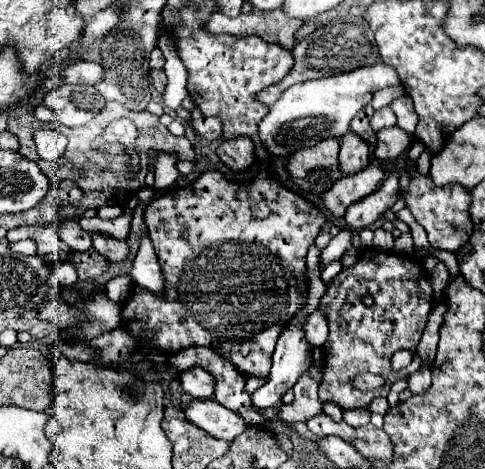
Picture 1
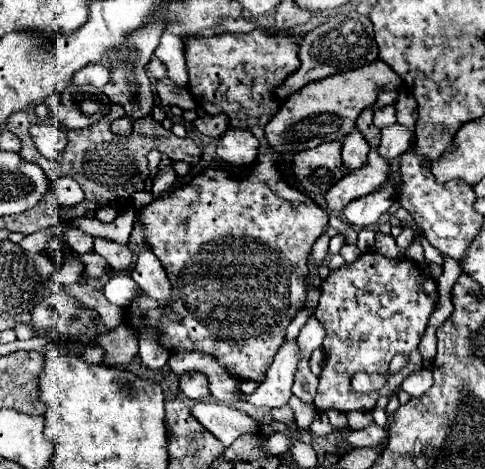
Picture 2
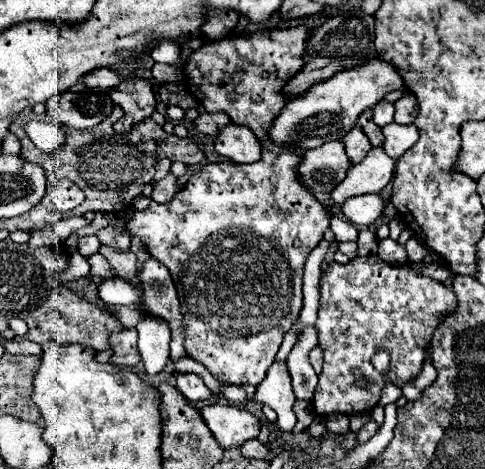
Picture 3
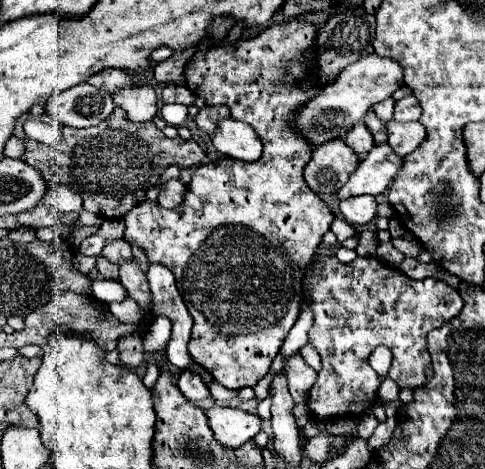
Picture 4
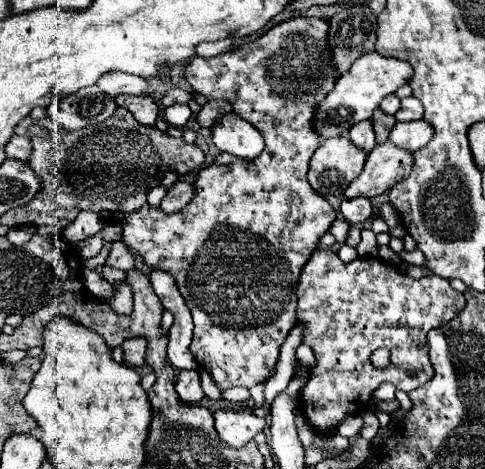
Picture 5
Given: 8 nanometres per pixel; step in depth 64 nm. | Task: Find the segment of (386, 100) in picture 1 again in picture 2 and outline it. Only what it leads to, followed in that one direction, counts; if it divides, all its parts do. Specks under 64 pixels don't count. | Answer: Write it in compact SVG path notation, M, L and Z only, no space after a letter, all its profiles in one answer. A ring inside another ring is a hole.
M397 90L383 91L380 94L378 94L378 98L374 107L382 108L387 105L392 105L396 102L398 95L399 93Z

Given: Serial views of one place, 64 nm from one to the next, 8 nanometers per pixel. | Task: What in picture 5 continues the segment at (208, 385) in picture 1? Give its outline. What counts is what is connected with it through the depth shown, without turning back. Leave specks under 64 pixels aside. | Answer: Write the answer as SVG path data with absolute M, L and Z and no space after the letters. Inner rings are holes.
M180 370L174 388L180 400L186 400L188 404L196 404L204 398L204 392L200 388L200 376L196 370Z

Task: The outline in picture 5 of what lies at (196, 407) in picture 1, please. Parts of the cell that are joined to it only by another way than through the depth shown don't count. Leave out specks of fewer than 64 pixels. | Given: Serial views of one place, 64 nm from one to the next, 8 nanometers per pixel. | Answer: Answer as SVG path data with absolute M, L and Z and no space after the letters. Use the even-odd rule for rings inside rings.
M216 410L214 420L218 436L232 448L246 446L266 426L264 418L236 410Z

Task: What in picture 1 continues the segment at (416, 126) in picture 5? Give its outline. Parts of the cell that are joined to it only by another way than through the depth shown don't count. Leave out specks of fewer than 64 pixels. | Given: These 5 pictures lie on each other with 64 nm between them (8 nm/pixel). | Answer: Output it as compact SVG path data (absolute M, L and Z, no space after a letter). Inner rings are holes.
M392 126L392 128L384 128L378 132L378 142L376 142L376 148L374 148L374 154L376 158L380 158L382 162L386 160L394 160L398 158L400 154L404 154L410 144L412 144L414 136L404 132L402 128L398 126Z

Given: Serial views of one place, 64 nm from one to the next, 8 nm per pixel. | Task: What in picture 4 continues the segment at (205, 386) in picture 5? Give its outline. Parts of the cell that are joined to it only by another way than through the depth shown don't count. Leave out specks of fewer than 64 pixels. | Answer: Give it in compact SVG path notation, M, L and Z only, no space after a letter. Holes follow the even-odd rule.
M214 380L208 385L208 389L211 396L217 401L227 401L238 396L236 390L227 389Z

